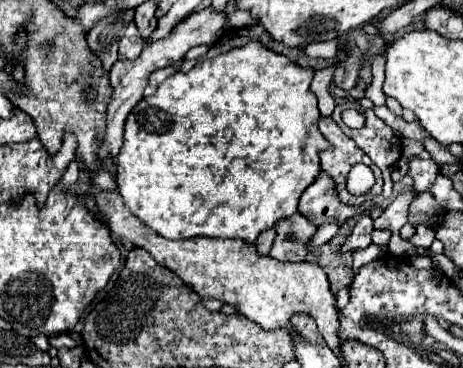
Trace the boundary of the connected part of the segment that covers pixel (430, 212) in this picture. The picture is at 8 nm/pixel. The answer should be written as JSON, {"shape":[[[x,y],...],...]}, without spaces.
{"shape":[[[416,192],[416,198],[412,200],[408,222],[412,226],[418,226],[418,222],[442,222],[442,212],[444,208],[436,202],[436,198],[430,192]]]}

